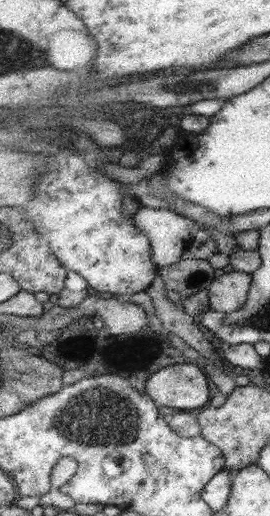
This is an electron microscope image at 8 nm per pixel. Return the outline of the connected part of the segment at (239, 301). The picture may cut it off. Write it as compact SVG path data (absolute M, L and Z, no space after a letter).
M232 269L218 276L208 290L209 307L225 315L242 309L249 298L253 277Z

